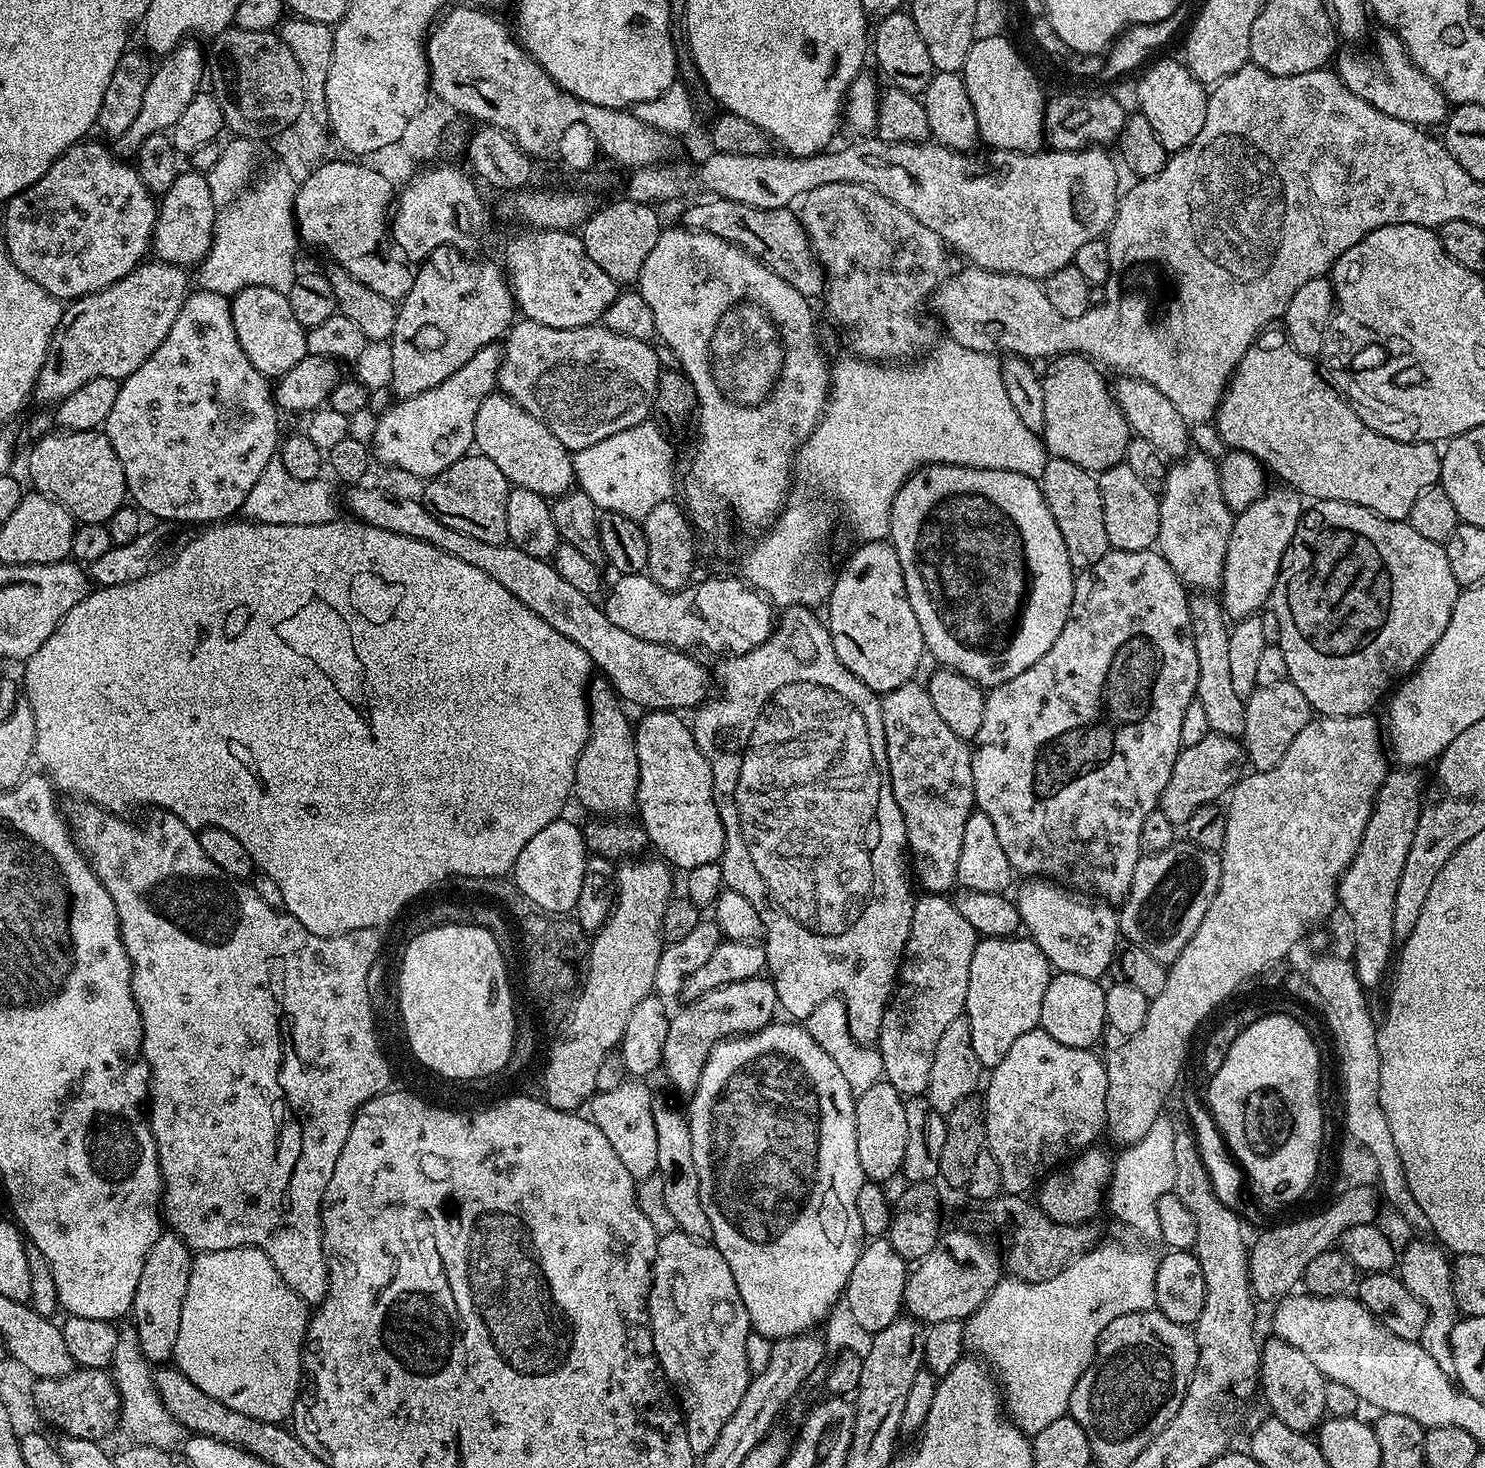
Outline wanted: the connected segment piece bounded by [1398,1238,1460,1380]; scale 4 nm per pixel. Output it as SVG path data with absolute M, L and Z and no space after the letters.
M1412 1238L1405 1248L1401 1249L1398 1260L1398 1275L1403 1285L1425 1306L1427 1306L1427 1320L1425 1329L1419 1338L1420 1345L1432 1356L1451 1380L1455 1379L1457 1370L1454 1368L1454 1358L1450 1334L1460 1319L1460 1311L1457 1306L1454 1270L1447 1253L1439 1243L1428 1238Z

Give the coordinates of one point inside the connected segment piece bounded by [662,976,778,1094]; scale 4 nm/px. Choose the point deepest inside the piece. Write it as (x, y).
(739, 1008)

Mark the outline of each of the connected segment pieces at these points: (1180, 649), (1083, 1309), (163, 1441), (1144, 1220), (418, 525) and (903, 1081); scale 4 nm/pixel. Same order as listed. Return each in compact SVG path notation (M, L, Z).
M1114 548L1109 550L1102 558L1098 558L1098 562L1094 562L1094 566L1079 569L1075 573L1075 578L1074 598L1070 602L1070 614L1066 618L1066 626L1062 626L1062 634L1058 634L1058 638L1054 641L1054 646L1050 646L1050 650L1046 650L1046 654L1042 654L1042 658L1038 658L1038 662L1034 662L1034 666L1030 666L1030 670L1022 670L1022 674L1018 674L1018 678L1010 678L1010 682L1002 682L997 688L991 689L985 695L986 714L982 717L982 727L978 729L974 747L972 748L974 794L976 795L976 808L984 812L986 818L990 818L990 823L994 825L994 830L998 834L998 842L1010 862L1013 873L1020 875L1021 872L1021 877L1024 878L1043 878L1057 886L1075 890L1080 894L1091 894L1101 901L1116 906L1126 899L1130 890L1130 882L1134 882L1134 870L1138 866L1142 855L1138 846L1138 838L1142 834L1142 822L1146 822L1146 814L1159 809L1162 790L1166 790L1166 782L1170 782L1170 773L1174 770L1174 762L1181 750L1182 718L1186 714L1186 706L1190 706L1190 702L1196 698L1198 654L1194 654L1194 638L1192 637L1192 627L1190 626L1189 589L1178 578L1178 574L1174 574L1170 562L1166 562L1166 558L1161 556L1159 551L1152 548L1147 548L1146 550L1118 550Z
M1097 1243L1096 1247L1089 1252L1084 1252L1077 1260L1070 1262L1054 1278L1046 1278L1037 1284L1029 1284L1027 1280L1015 1278L1001 1278L992 1288L992 1293L984 1299L982 1305L975 1314L968 1317L964 1326L964 1343L969 1353L975 1354L983 1363L987 1364L994 1373L999 1387L1002 1389L1002 1400L1006 1405L1007 1415L1017 1428L1021 1428L1026 1434L1035 1434L1046 1430L1050 1422L1058 1422L1068 1410L1070 1394L1074 1394L1074 1386L1078 1378L1085 1372L1092 1359L1096 1357L1096 1343L1100 1340L1102 1330L1114 1322L1114 1318L1122 1318L1122 1314L1134 1314L1135 1312L1147 1312L1155 1305L1156 1295L1154 1294L1154 1278L1156 1277L1157 1257L1151 1256L1148 1252L1139 1252L1136 1248L1127 1248L1124 1244Z
M132 1313L120 1316L115 1321L117 1330L116 1350L110 1365L113 1380L121 1396L120 1424L122 1428L131 1434L133 1441L141 1444L158 1446L165 1450L181 1441L184 1430L177 1420L166 1410L158 1395L154 1374L151 1365L141 1352L141 1342L138 1337L137 1322L134 1321Z
M1161 1118L1138 1138L1138 1142L1127 1145L1112 1165L1112 1182L1106 1193L1106 1208L1113 1212L1126 1227L1140 1236L1159 1237L1158 1210L1156 1203L1172 1191L1174 1186L1174 1134L1177 1125Z
M361 486L349 487L345 492L348 493L344 500L342 496L342 504L348 507L349 517L375 528L402 534L406 538L421 540L430 546L438 546L438 550L446 550L446 554L475 566L477 570L482 570L482 574L490 574L494 582L506 586L506 590L510 590L518 602L534 610L538 618L550 622L558 634L570 638L574 646L582 646L593 665L599 671L600 668L604 671L601 672L603 679L608 681L621 701L629 705L637 704L640 710L695 710L709 699L710 672L692 657L695 655L678 648L669 648L667 644L634 638L634 634L622 630L622 626L614 626L614 622L606 618L603 607L593 597L570 586L570 582L566 582L566 578L562 578L562 574L558 574L558 570L548 560L522 554L522 550L507 542L491 544L470 538L470 534L462 534L462 530L453 530L438 522L438 518L434 518L434 514L430 514L428 507L419 500L395 498L388 492Z
M924 894L914 906L914 918L910 926L908 941L904 947L904 958L900 961L900 974L894 995L884 1012L878 1051L883 1068L883 1079L894 1086L901 1096L911 1098L924 1096L930 1082L930 1066L934 1063L934 1050L942 1039L946 1026L954 1018L964 1015L966 986L970 986L970 958L974 958L978 933L956 909L955 903L944 894Z

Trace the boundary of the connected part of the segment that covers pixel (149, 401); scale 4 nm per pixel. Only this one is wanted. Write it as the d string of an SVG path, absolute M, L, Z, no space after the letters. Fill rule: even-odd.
M196 290L185 300L170 334L130 374L120 381L118 398L104 419L102 431L110 438L118 462L126 474L126 486L131 503L141 513L160 520L177 520L180 524L211 526L227 521L241 511L246 494L254 490L254 482L262 478L266 462L277 455L282 439L281 413L276 406L273 385L246 358L246 350L234 334L232 302L223 291Z

